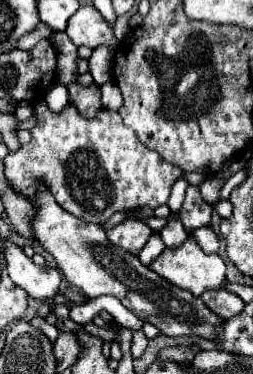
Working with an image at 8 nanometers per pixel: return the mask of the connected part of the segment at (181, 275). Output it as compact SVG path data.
M188 235L188 239L174 249L164 249L150 265L148 265L154 273L158 273L160 277L164 277L166 281L170 281L172 285L178 285L180 289L188 289L194 295L202 295L206 289L218 289L224 283L224 275L226 275L226 265L218 255L208 255L204 253L196 239L192 235Z

